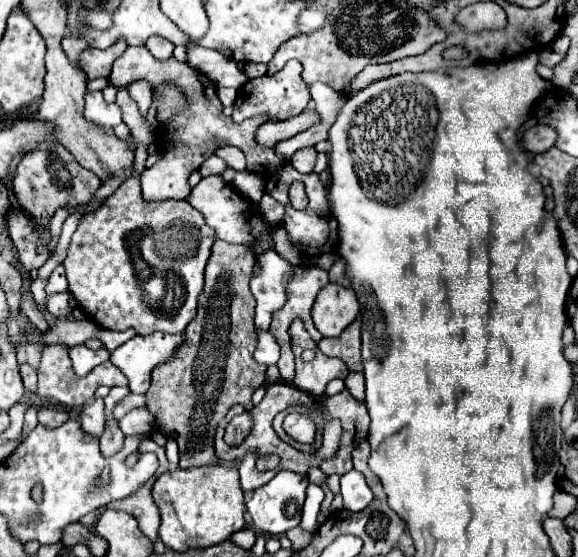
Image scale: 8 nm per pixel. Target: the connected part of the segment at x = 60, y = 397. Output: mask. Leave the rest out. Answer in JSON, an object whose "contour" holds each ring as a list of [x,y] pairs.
{"contour":[[[45,346],[43,348],[41,362],[37,366],[37,376],[39,376],[39,390],[37,390],[37,394],[43,396],[43,398],[53,398],[53,400],[57,400],[57,402],[61,402],[65,406],[83,406],[87,400],[93,398],[95,390],[101,384],[107,384],[107,386],[127,386],[129,384],[127,376],[119,368],[115,368],[111,362],[99,364],[87,376],[77,378],[73,368],[71,368],[71,360],[69,360],[69,354],[67,354],[65,346]]]}

